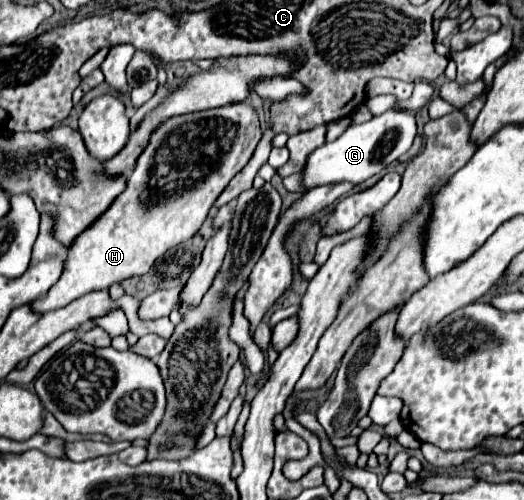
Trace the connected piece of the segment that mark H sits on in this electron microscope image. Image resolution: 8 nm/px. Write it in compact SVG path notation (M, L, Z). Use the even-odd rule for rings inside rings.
M246 103L224 105L220 109L206 109L200 113L186 113L164 121L164 125L160 125L160 129L152 133L148 149L144 149L144 153L138 157L136 167L128 177L126 189L112 201L112 205L100 215L100 219L88 225L88 229L84 229L72 241L72 245L66 249L68 255L64 261L64 273L44 297L30 303L32 311L54 311L86 293L108 291L108 287L114 283L122 283L124 279L148 273L156 259L160 259L168 249L188 241L202 227L218 195L226 189L232 177L250 161L260 137L262 133L258 115Z

